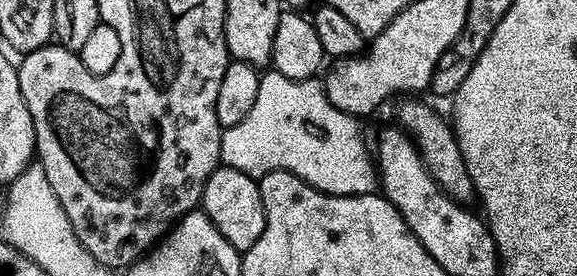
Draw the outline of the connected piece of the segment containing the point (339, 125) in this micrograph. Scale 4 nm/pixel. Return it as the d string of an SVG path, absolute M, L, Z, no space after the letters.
M275 70L265 71L260 77L260 85L258 86L258 98L254 98L254 106L250 106L250 114L246 114L246 118L242 118L242 122L238 122L234 126L223 129L220 134L220 159L225 165L234 170L242 170L247 176L259 178L267 174L267 172L289 172L298 178L305 180L312 188L317 188L319 192L326 192L329 196L366 196L375 193L378 188L378 173L374 163L373 153L370 151L370 144L364 141L364 132L360 129L361 121L355 116L346 114L342 110L338 110L326 98L324 93L324 85L319 79L310 80L291 80L286 78L286 74L278 74Z

